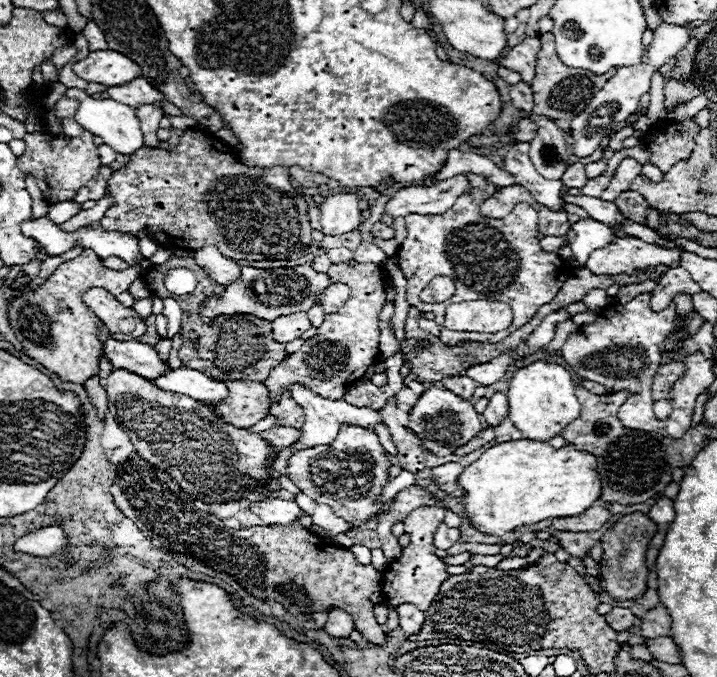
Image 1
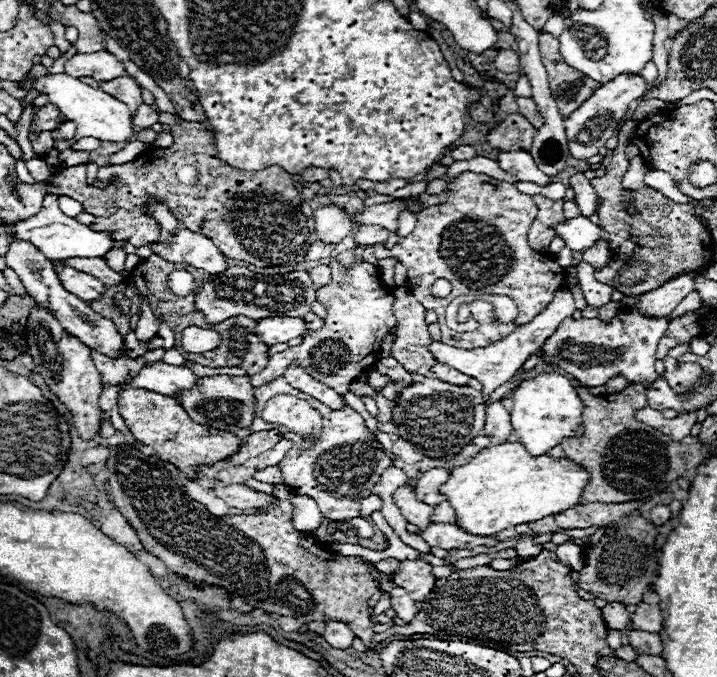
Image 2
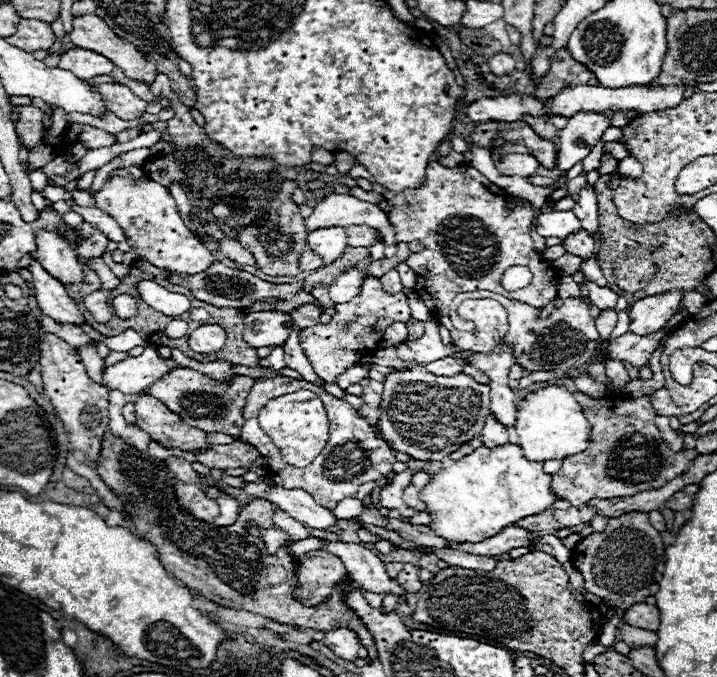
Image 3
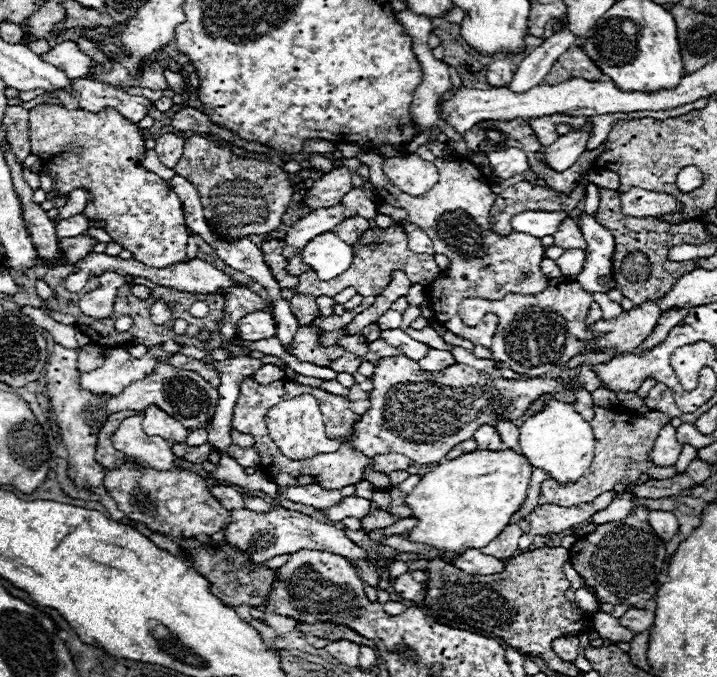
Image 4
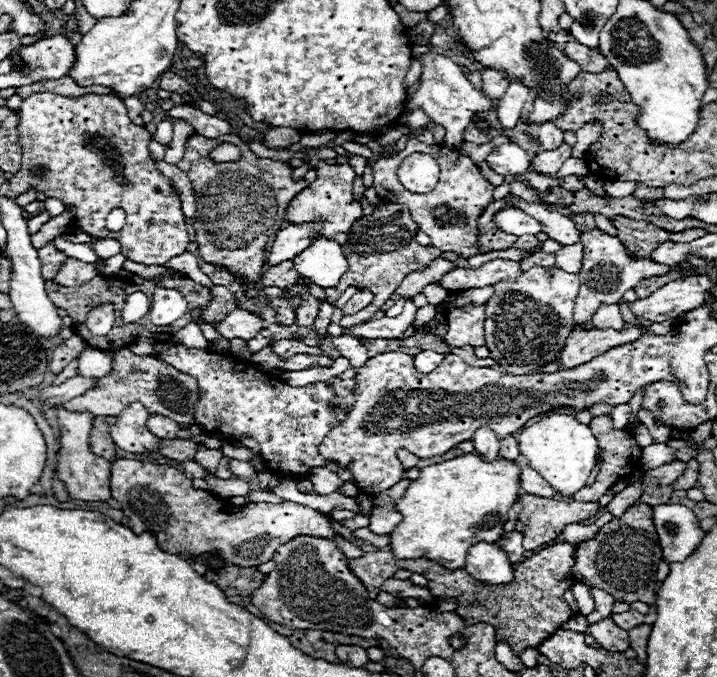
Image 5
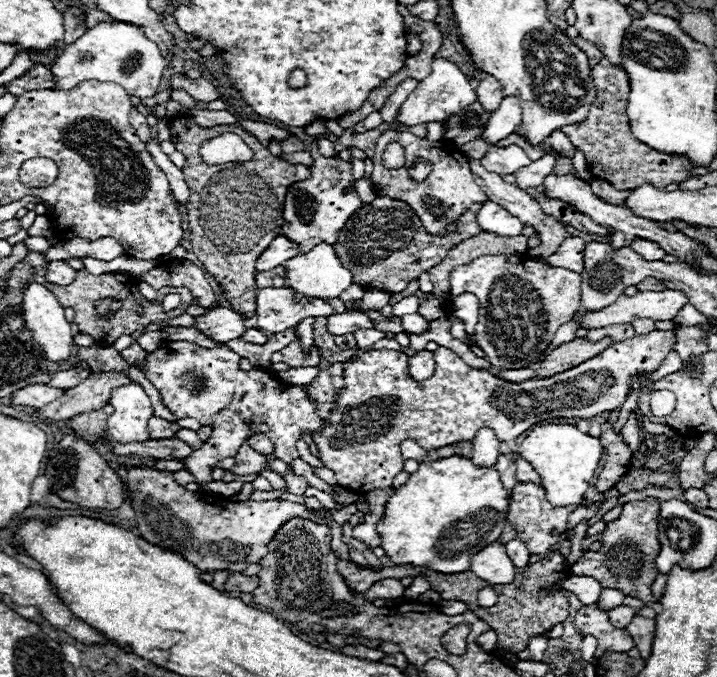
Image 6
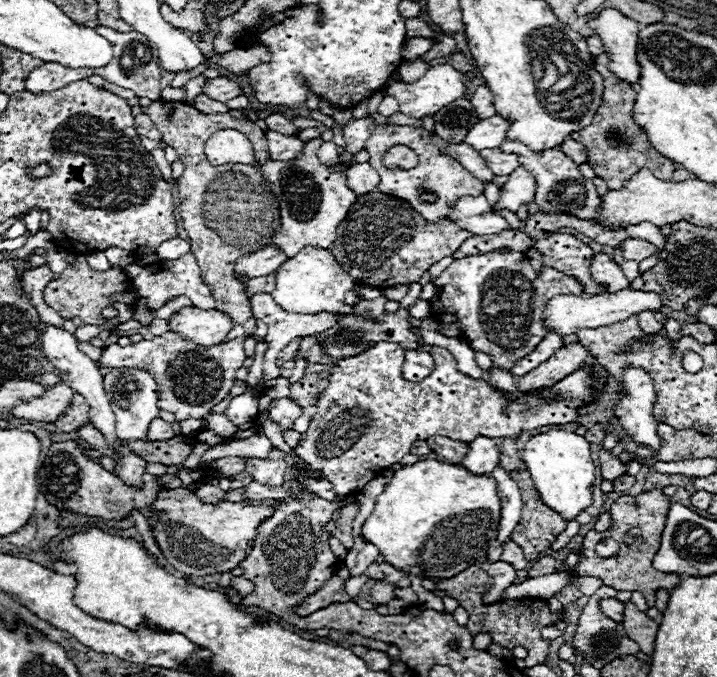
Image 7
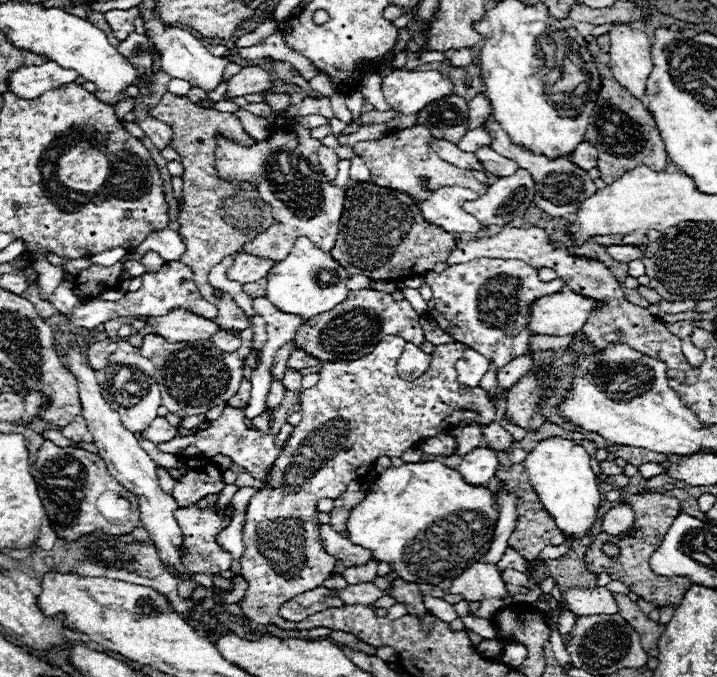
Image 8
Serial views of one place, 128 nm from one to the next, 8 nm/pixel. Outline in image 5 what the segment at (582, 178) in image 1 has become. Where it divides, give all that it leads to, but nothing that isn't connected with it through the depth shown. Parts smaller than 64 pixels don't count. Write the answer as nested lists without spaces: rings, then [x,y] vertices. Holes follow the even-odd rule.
[[[600,230],[584,232],[580,240],[584,242],[584,262],[578,274],[582,284],[578,290],[576,304],[574,304],[574,322],[576,322],[574,328],[582,328],[586,322],[590,322],[596,310],[600,308],[600,304],[618,304],[622,300],[622,294],[634,288],[640,280],[652,278],[652,276],[664,276],[672,268],[672,266],[652,262],[648,258],[632,256],[618,238],[612,238]]]

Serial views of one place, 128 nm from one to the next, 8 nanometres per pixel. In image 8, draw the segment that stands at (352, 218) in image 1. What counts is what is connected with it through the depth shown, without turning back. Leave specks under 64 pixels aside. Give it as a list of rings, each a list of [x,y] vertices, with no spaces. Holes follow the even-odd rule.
[[[298,238],[294,242],[290,254],[272,266],[272,272],[266,276],[266,280],[268,280],[268,284],[266,284],[264,296],[280,312],[296,314],[306,320],[314,318],[316,314],[332,310],[336,304],[344,302],[344,298],[348,296],[346,270],[330,254],[316,250],[316,246],[312,246],[312,242],[308,242],[308,238]]]

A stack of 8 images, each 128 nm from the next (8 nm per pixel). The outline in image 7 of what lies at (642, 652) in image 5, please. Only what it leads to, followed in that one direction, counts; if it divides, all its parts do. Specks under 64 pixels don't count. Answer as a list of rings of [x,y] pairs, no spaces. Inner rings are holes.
[[[632,602],[624,604],[624,628],[628,630],[628,636],[632,640],[638,642],[640,650],[648,656],[654,654],[654,640],[656,640],[656,632],[658,632],[658,622],[654,622],[652,618],[648,618],[644,612],[636,610],[636,606],[632,606]]]

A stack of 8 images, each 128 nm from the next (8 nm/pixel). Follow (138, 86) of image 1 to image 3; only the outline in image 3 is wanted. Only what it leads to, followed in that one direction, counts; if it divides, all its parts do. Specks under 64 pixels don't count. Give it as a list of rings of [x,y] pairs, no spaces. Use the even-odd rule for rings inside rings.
[[[100,84],[92,86],[92,90],[100,92],[100,96],[106,100],[106,108],[122,120],[136,120],[148,106],[146,100],[138,98],[130,88],[120,84]]]

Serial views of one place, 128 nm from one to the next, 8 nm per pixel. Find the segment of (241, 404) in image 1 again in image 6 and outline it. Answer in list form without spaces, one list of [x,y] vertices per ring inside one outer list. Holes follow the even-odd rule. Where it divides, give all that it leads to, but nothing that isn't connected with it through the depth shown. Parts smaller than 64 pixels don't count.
[[[132,342],[132,346],[130,346],[130,348],[126,348],[126,350],[122,350],[122,352],[120,352],[120,356],[122,356],[130,366],[134,366],[134,362],[136,362],[136,360],[144,360],[144,350],[140,348],[140,344],[138,344],[138,342]],[[116,372],[94,374],[88,380],[80,382],[78,386],[66,390],[60,398],[50,402],[48,406],[40,408],[38,414],[42,418],[56,422],[56,420],[68,420],[72,416],[90,410],[98,410],[100,406],[108,404],[112,388],[124,386],[124,382],[130,382],[130,378],[126,378],[124,374],[116,374]]]

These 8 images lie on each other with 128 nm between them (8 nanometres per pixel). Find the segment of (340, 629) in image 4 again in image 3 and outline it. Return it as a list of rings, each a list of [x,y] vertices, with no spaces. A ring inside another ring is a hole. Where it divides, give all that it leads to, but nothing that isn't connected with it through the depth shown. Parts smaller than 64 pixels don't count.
[[[106,432],[102,438],[96,472],[116,494],[132,496],[134,502],[132,508],[138,508],[128,510],[128,514],[132,516],[130,522],[136,526],[132,532],[140,534],[142,538],[148,538],[156,546],[160,560],[164,562],[164,568],[172,576],[182,580],[186,586],[192,586],[192,590],[200,592],[200,596],[226,608],[254,612],[280,624],[292,624],[298,628],[312,628],[322,632],[350,628],[358,634],[360,644],[368,648],[368,658],[372,661],[378,658],[372,634],[368,634],[368,630],[364,630],[356,614],[352,614],[344,606],[340,588],[336,588],[332,592],[332,598],[328,598],[324,604],[316,608],[304,608],[300,602],[292,598],[292,592],[296,588],[294,578],[296,562],[292,556],[288,556],[288,548],[280,548],[274,556],[270,556],[264,544],[244,530],[246,522],[254,522],[260,528],[268,528],[274,524],[272,510],[276,506],[272,506],[268,500],[258,498],[246,504],[240,510],[236,524],[226,528],[196,522],[194,518],[188,518],[184,512],[178,510],[170,482],[174,476],[166,470],[166,466],[158,462],[154,456],[140,454],[138,450],[128,448],[126,442],[122,442],[110,432]]]

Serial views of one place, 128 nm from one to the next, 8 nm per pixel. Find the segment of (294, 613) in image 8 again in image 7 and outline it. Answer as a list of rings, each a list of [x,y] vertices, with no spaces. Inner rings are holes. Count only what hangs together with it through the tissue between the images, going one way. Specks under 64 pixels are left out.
[[[344,564],[338,566],[336,574],[328,582],[324,582],[324,586],[320,590],[316,590],[314,594],[310,594],[300,606],[296,606],[294,612],[298,616],[308,616],[308,614],[312,614],[312,612],[316,612],[320,608],[326,608],[328,604],[350,600],[350,596],[344,592],[344,582],[348,578],[350,578],[350,574],[348,574],[346,566]]]

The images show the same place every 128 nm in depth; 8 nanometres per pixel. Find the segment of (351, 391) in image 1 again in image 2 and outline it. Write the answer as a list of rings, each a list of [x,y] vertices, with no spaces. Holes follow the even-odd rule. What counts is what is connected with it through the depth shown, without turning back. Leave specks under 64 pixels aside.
[[[364,379],[354,380],[350,384],[349,390],[361,398],[363,396],[377,396],[378,394],[377,390],[368,383],[365,383]]]

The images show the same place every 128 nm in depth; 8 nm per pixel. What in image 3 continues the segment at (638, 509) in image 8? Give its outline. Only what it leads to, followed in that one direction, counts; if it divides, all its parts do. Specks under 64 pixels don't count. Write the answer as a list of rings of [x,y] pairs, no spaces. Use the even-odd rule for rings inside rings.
[[[628,512],[610,518],[604,532],[594,532],[582,538],[572,548],[572,564],[582,574],[584,586],[608,606],[626,610],[636,602],[644,602],[652,594],[652,584],[662,576],[666,548],[660,532],[650,524],[646,512]]]

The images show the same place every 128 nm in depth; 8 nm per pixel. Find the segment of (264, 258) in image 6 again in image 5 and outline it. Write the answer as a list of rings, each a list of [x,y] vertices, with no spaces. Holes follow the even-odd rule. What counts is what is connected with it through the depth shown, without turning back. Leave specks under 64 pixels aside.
[[[320,222],[300,224],[300,226],[288,224],[272,240],[266,262],[270,266],[276,266],[284,260],[292,260],[296,254],[300,254],[302,250],[306,250],[312,244],[312,238],[316,238],[318,232],[320,232]]]

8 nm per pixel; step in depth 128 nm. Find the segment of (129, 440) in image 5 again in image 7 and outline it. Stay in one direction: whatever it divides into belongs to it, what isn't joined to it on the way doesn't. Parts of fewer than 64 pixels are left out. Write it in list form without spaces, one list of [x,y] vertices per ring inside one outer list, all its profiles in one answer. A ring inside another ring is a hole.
[[[112,368],[104,376],[104,392],[112,402],[116,414],[116,434],[124,440],[146,438],[146,430],[154,418],[158,418],[158,384],[140,368]]]

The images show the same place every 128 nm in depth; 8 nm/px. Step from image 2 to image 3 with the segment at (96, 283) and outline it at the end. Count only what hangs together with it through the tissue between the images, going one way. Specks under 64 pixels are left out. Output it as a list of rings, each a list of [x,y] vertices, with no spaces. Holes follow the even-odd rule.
[[[50,230],[36,232],[34,256],[44,266],[44,270],[48,270],[62,284],[82,280],[80,260],[76,258],[70,244],[64,242],[64,238],[58,236],[56,232],[50,232]]]

